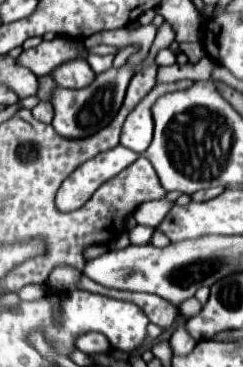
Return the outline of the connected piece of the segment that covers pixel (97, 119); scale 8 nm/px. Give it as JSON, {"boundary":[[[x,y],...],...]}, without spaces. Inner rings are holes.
{"boundary":[[[157,36],[155,42],[151,44],[151,50],[147,54],[147,58],[139,64],[139,66],[131,66],[131,64],[123,64],[121,68],[111,68],[111,70],[105,70],[101,74],[95,76],[95,80],[87,86],[87,88],[81,88],[81,90],[67,90],[67,88],[53,88],[51,92],[51,104],[55,108],[55,116],[53,116],[53,128],[65,136],[65,138],[85,138],[85,136],[91,136],[95,134],[99,128],[105,128],[111,118],[115,118],[115,114],[119,112],[121,104],[123,104],[123,98],[125,98],[125,90],[129,86],[129,80],[145,66],[153,64],[157,52],[165,46],[169,46],[173,40],[167,40],[167,38],[161,38]]]}

